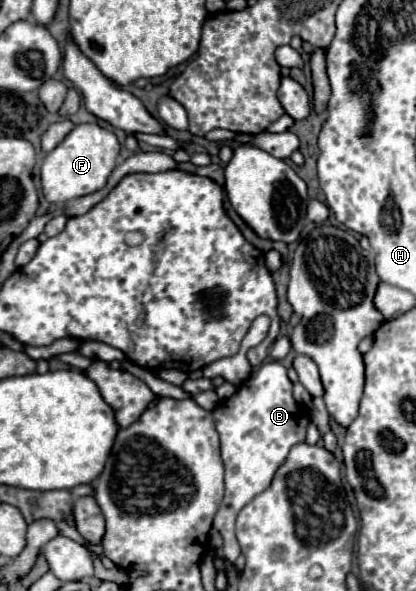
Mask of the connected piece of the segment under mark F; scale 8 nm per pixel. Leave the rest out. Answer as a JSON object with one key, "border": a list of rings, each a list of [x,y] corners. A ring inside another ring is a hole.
{"border":[[[96,123],[76,125],[64,137],[64,141],[44,157],[44,163],[40,167],[44,197],[50,203],[66,203],[70,199],[102,189],[116,167],[118,153],[120,153],[120,143],[112,131],[102,129]]]}

